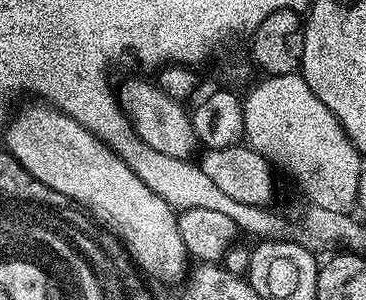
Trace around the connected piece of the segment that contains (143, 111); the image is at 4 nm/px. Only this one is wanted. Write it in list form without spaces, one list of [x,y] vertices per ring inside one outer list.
[[[127,80],[118,85],[117,95],[119,106],[126,112],[130,127],[135,129],[135,135],[143,139],[153,152],[169,154],[174,160],[191,160],[195,148],[200,147],[199,139],[191,125],[191,112],[180,101],[169,97],[159,88],[158,83],[147,80]]]

